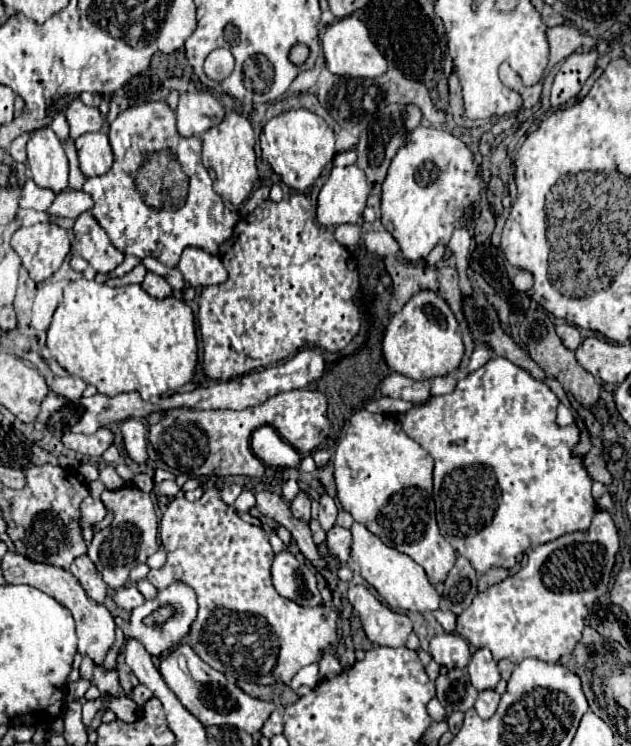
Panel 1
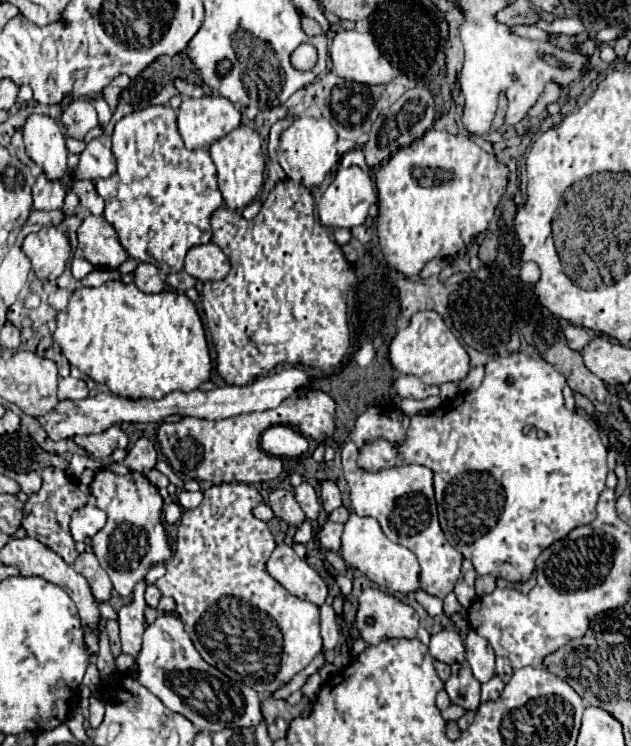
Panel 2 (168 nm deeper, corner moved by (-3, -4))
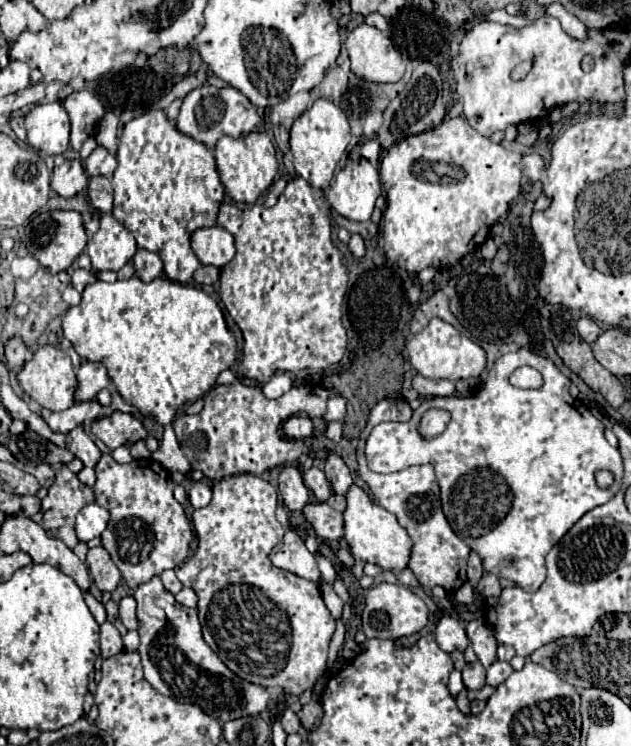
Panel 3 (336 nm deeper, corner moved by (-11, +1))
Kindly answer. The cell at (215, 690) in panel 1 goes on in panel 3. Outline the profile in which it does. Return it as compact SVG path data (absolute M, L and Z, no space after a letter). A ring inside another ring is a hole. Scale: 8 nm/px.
M159 577L143 583L135 591L137 617L141 621L139 655L145 679L161 693L179 703L201 707L209 717L227 723L239 717L259 715L271 703L265 687L237 677L203 641L197 611L179 605L161 585Z

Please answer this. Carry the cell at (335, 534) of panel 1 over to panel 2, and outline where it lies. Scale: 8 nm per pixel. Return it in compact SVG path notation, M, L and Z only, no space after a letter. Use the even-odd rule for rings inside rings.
M325 520L325 524L319 528L317 532L317 538L319 538L319 544L327 550L333 550L337 552L341 548L341 532L343 532L343 524L337 524L337 522L331 522L331 520Z

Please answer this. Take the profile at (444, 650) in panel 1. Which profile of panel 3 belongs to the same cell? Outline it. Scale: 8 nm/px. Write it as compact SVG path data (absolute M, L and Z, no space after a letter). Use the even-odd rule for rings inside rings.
M443 615L439 619L437 629L435 629L435 639L437 639L437 645L445 653L465 651L467 645L469 645L469 639L467 639L467 633L465 633L463 623L459 623L457 619L453 619L449 615Z

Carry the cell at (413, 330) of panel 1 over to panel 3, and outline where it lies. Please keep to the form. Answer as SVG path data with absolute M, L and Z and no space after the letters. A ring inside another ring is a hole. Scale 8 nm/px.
M433 317L421 333L413 335L407 341L407 355L409 355L413 369L427 379L459 381L459 379L479 377L481 371L485 369L485 363L487 363L485 351L477 343L463 337L453 325L445 323L439 317Z

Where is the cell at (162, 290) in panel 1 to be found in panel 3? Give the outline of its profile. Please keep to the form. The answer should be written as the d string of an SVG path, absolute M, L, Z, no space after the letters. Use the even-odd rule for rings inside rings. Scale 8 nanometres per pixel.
M139 249L135 253L135 257L133 257L133 263L135 263L135 271L137 271L135 275L145 283L149 283L149 281L163 275L163 261L161 261L161 257L157 253Z

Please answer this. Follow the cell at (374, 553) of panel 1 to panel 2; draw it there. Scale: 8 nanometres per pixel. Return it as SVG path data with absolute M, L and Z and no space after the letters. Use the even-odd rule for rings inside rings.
M355 512L349 514L349 520L345 522L345 530L341 536L341 554L343 560L351 566L355 566L359 572L363 572L371 582L385 586L389 592L415 592L419 588L419 562L417 556L409 550L403 548L383 534L379 528L379 522L369 516L357 516Z

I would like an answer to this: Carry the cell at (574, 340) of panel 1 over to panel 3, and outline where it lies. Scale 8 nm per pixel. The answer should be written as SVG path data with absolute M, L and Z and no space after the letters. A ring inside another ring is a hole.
M579 319L577 321L577 331L579 331L579 335L581 335L581 339L583 341L587 341L587 343L593 343L599 335L601 335L601 327L593 321L593 319Z

